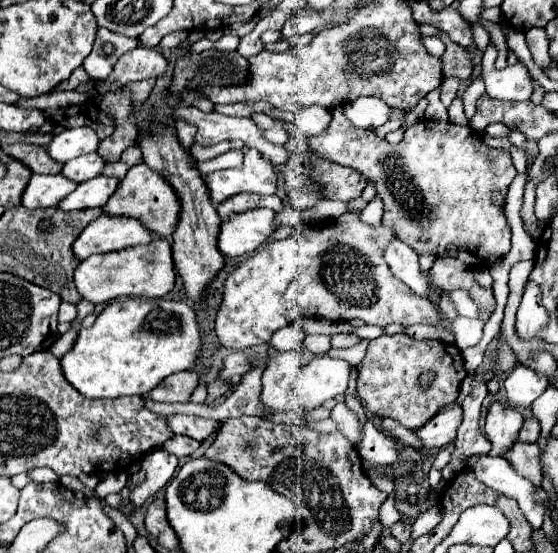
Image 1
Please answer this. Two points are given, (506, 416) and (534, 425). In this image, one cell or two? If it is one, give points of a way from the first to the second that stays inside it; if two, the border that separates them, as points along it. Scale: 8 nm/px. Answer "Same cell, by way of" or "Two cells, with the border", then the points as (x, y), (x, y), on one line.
Two cells, with the border (519, 441), (519, 433), (522, 429), (522, 424), (525, 420)

